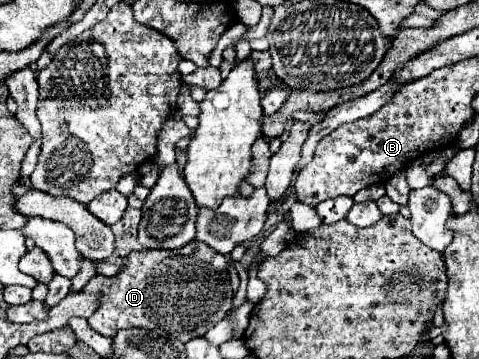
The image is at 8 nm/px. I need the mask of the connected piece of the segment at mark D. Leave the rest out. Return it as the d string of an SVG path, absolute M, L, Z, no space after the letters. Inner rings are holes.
M191 241L177 251L133 251L115 277L95 275L83 287L83 293L99 295L99 307L87 319L89 327L105 337L115 337L115 331L131 327L155 329L181 343L203 337L233 307L227 265L225 255L199 241Z

